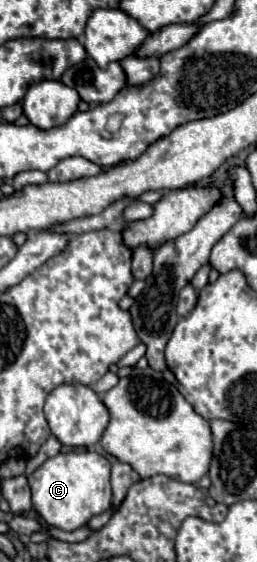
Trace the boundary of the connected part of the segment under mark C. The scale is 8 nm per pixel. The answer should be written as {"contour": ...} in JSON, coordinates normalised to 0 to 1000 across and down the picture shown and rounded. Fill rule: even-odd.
{"contour":[[[265,802],[163,824],[117,849],[125,895],[148,916],[202,938],[296,945],[327,938],[366,916],[405,913],[436,891],[428,870],[428,820],[366,802]]]}

